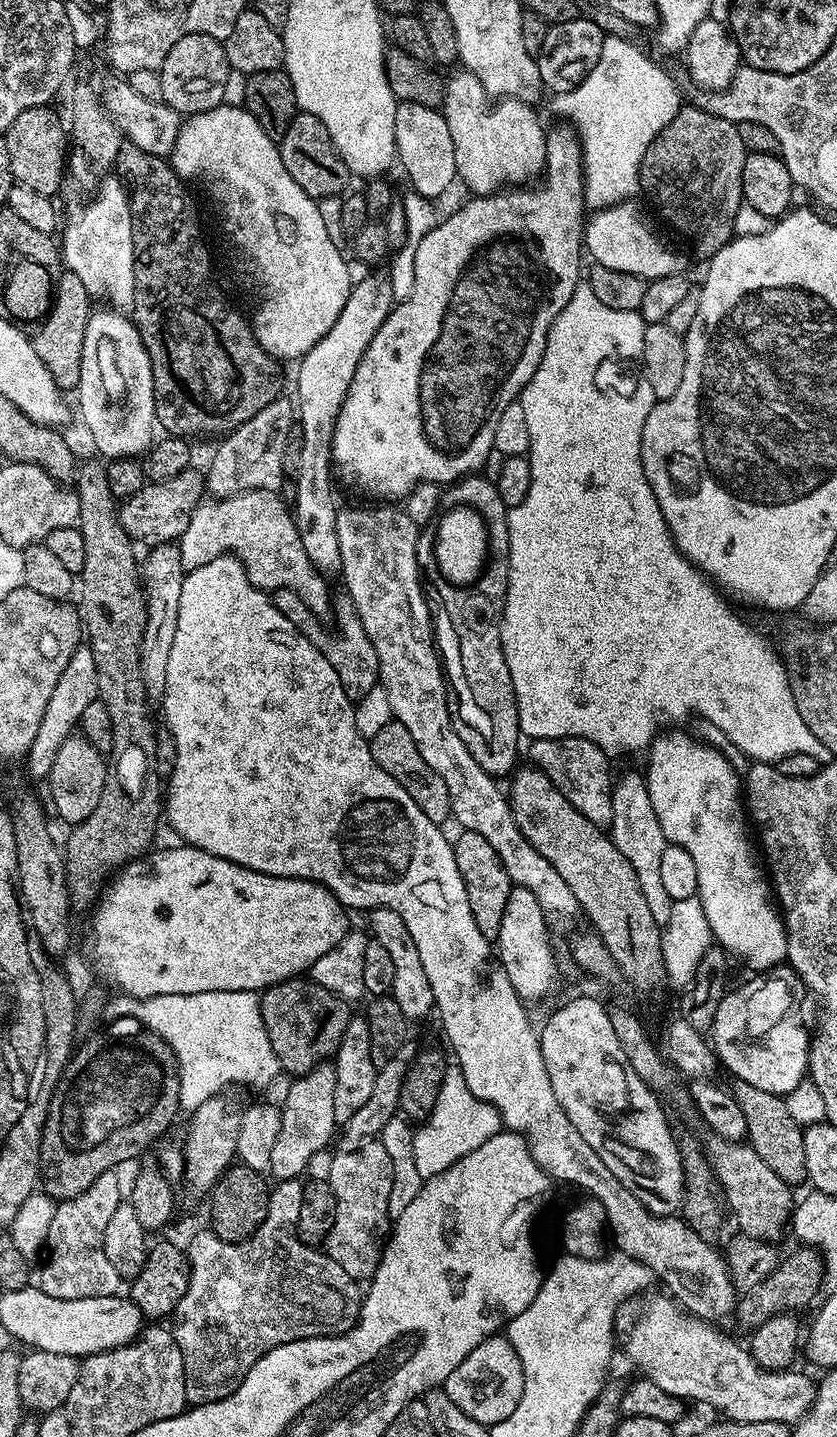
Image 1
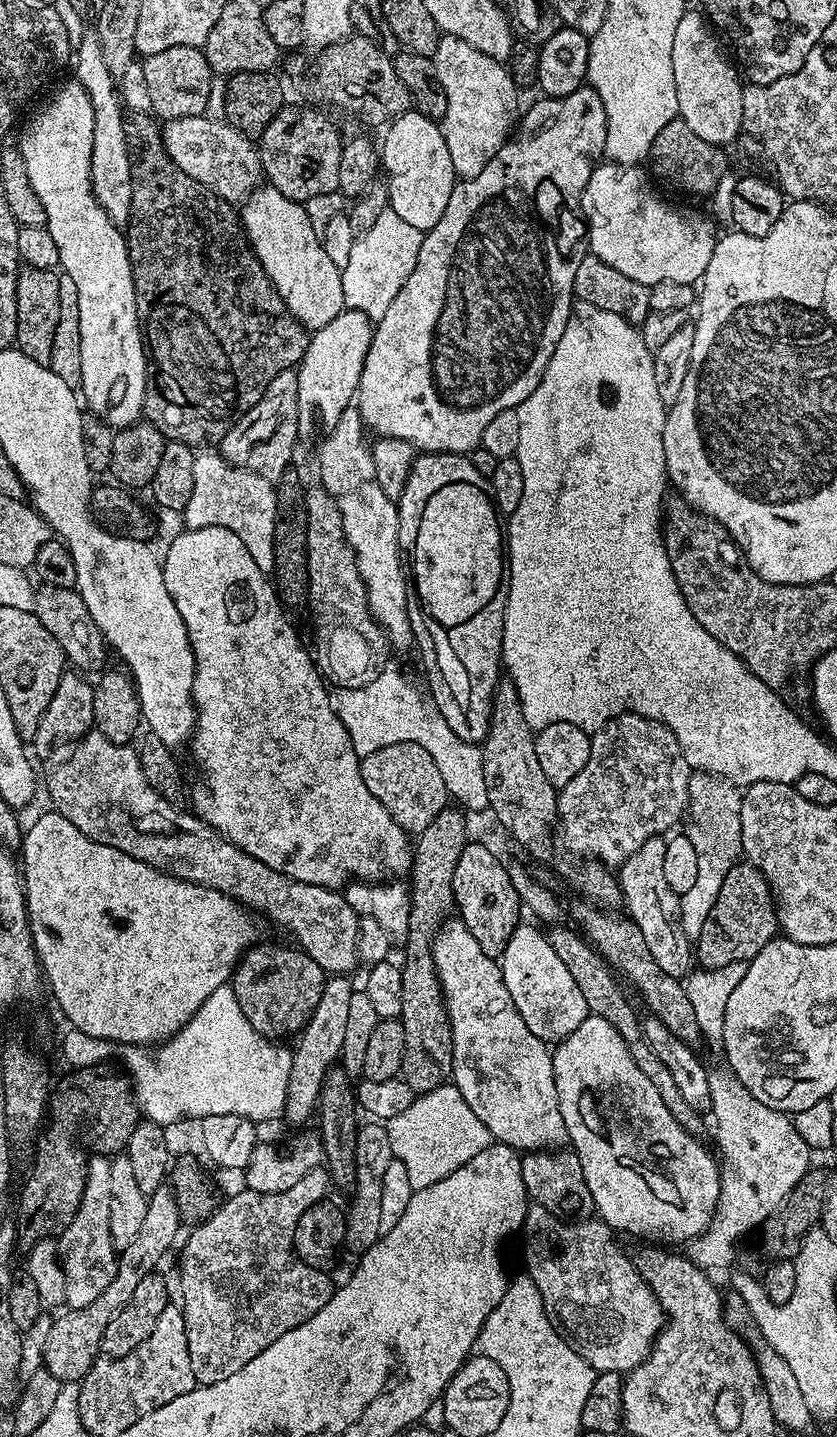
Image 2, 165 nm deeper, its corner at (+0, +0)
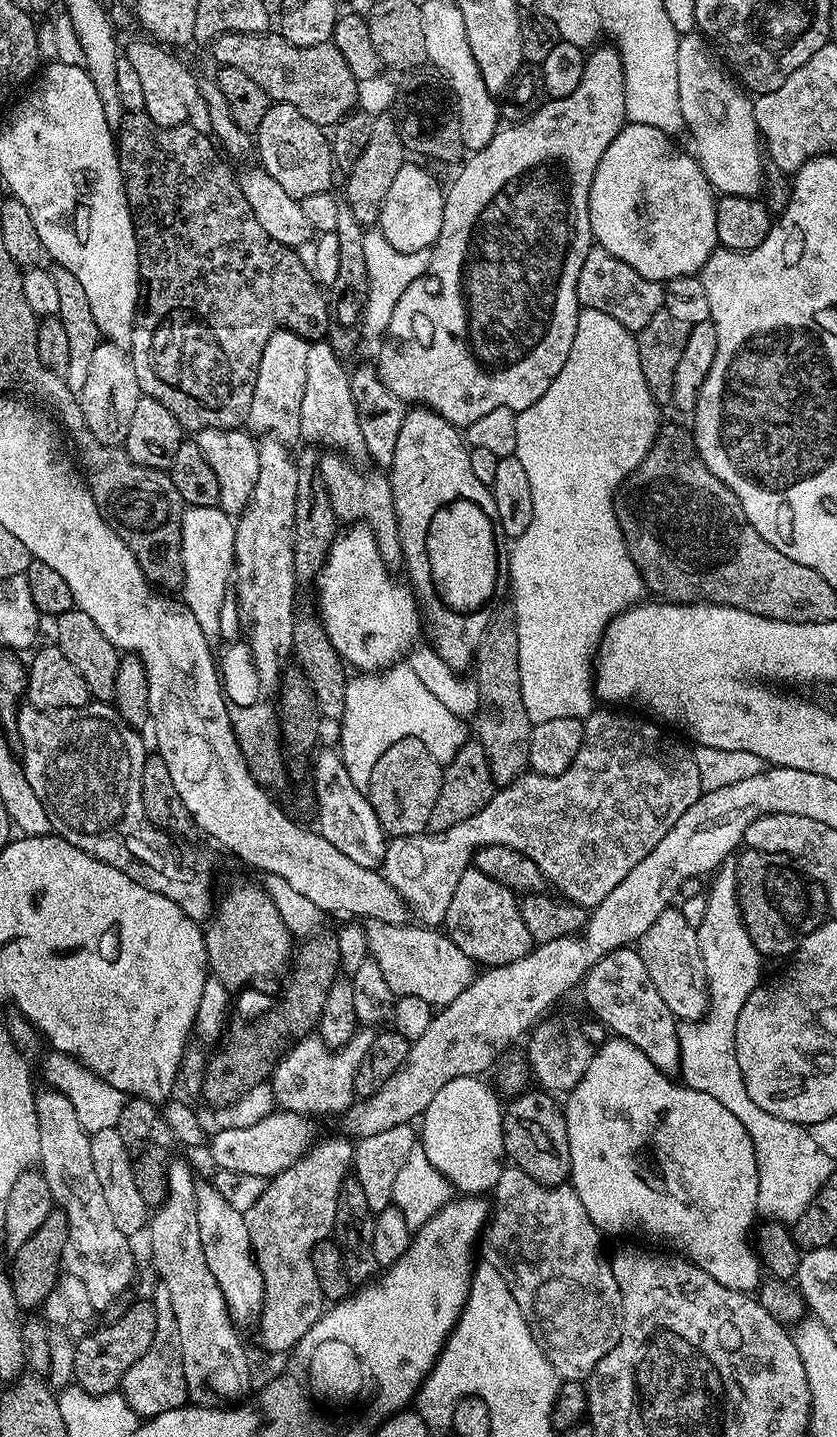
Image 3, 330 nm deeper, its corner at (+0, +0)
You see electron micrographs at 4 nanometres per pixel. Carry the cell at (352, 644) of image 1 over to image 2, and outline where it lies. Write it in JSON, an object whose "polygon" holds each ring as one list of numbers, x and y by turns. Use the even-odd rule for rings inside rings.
{"polygon":[[323,486,315,487,316,488,309,487,304,493,304,497,306,498,306,550,308,551,308,595,306,597,306,608,312,611,312,632,316,635,314,659,317,665,322,669,323,675,327,677,336,688,362,687,378,678,381,669,389,663,390,658,388,658,388,652,390,653,390,645,388,635,384,633,383,626,372,617,372,611,368,605,368,599,366,598,364,579,362,578,362,574,358,574,356,555,350,546,350,542,346,542,346,534,342,530,342,514,338,512,338,506,330,493,325,490]]}

